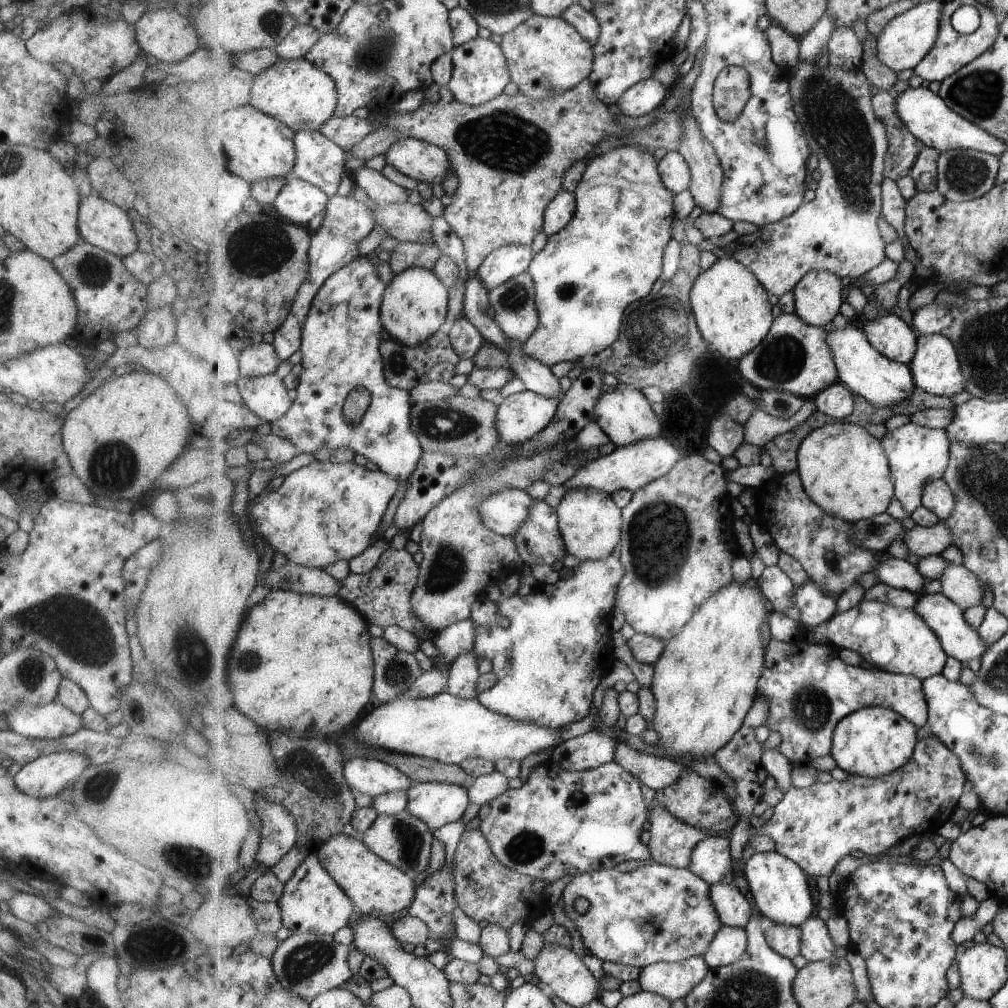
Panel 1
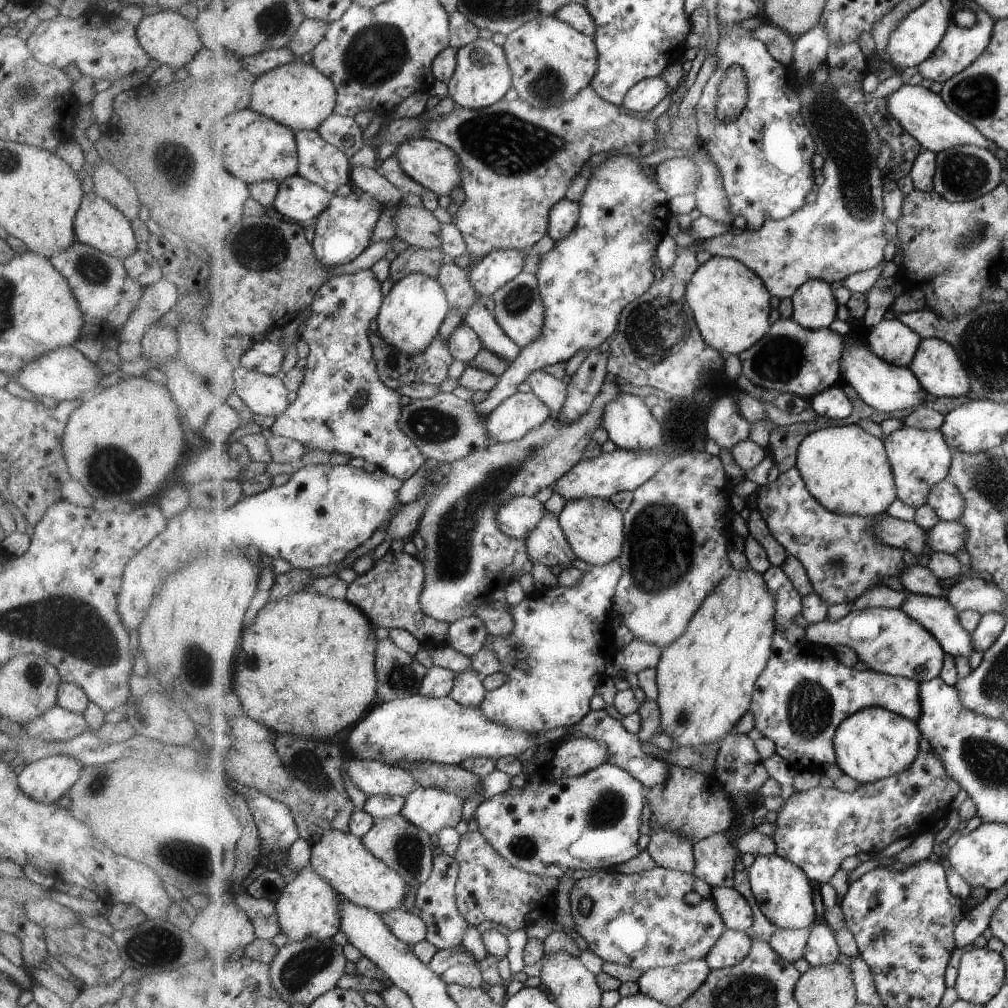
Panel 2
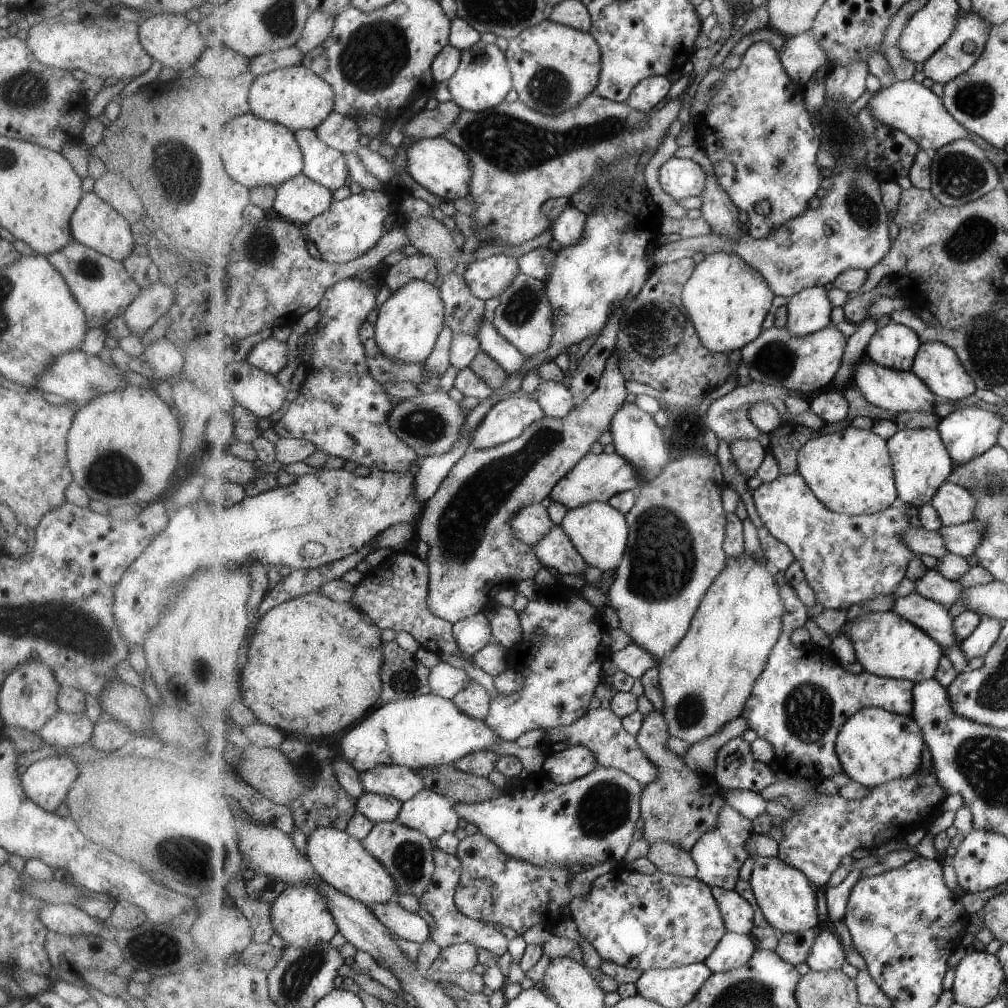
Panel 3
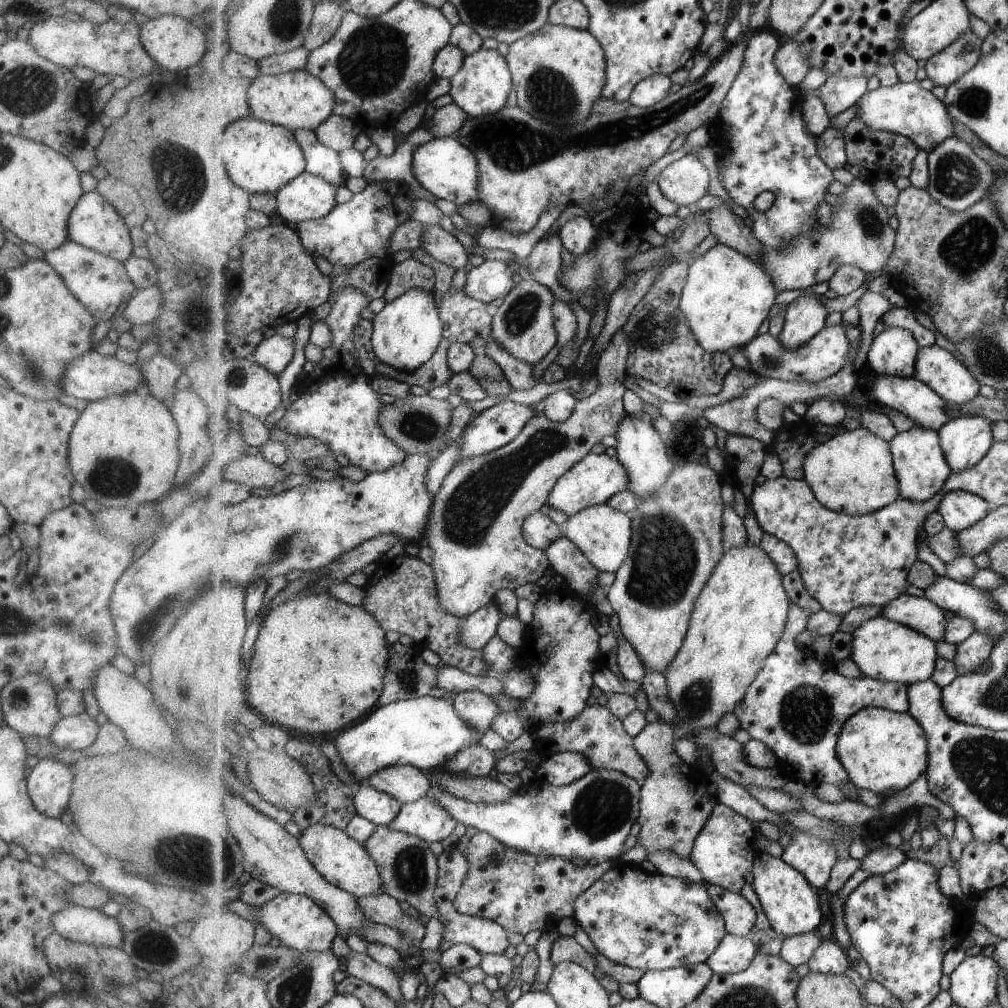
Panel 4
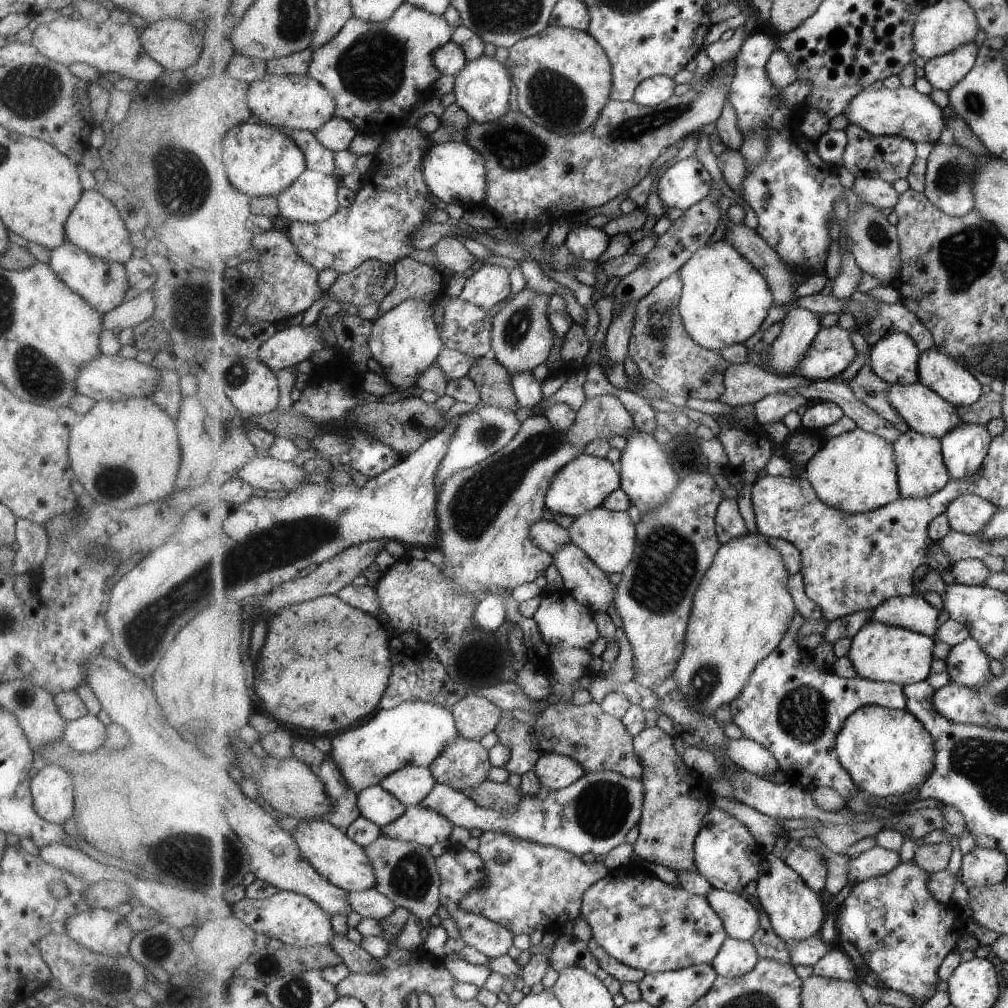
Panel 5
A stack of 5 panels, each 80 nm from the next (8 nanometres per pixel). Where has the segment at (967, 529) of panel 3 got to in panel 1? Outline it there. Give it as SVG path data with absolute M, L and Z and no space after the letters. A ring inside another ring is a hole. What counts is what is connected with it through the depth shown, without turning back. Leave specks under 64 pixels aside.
M913 517L902 520L905 527L903 536L909 552L923 558L929 555L940 555L949 546L954 545L951 529L944 521L939 521L935 526L924 527L918 525Z

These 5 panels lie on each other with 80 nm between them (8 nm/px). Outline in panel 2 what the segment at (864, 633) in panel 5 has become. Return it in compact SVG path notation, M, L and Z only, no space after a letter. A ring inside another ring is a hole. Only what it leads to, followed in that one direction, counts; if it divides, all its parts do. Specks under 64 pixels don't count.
M854 609L837 622L812 623L806 632L809 642L834 648L839 645L851 647L869 668L894 677L927 682L939 677L944 665L946 652L939 639L903 609Z

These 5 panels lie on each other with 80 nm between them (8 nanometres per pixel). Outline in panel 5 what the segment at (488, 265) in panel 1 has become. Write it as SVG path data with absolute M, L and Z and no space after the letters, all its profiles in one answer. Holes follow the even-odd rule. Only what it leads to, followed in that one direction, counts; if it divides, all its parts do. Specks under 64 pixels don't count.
M483 266L478 271L467 275L459 296L464 301L480 307L495 306L505 301L513 292L509 271L498 266Z

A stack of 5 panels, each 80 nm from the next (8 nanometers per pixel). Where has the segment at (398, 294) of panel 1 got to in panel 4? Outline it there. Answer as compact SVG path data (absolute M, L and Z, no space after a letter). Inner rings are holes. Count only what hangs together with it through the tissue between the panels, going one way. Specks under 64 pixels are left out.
M412 288L403 296L386 303L372 321L372 343L376 358L380 360L381 366L387 367L393 375L420 369L433 358L444 339L444 322L433 293L420 288Z

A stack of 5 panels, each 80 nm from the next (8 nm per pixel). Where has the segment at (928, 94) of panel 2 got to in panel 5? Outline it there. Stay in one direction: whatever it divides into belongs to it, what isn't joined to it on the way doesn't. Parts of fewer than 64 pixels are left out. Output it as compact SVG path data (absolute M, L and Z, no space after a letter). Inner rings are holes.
M900 86L897 90L890 88L863 89L844 113L849 124L865 129L873 136L907 137L914 143L929 142L933 145L941 138L941 132L946 128L946 112L933 102L929 95L917 92L914 87Z

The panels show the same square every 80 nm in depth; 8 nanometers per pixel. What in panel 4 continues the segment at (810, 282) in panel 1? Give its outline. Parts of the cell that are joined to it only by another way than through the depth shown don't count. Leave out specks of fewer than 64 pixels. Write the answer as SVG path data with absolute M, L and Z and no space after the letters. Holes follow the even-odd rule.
M818 295L793 299L786 310L786 321L778 336L789 349L799 349L816 337L828 324L830 312Z

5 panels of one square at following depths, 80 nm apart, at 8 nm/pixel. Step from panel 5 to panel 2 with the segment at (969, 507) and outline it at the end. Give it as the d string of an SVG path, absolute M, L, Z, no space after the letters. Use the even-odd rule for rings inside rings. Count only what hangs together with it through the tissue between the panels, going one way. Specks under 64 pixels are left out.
M949 479L937 483L930 492L928 504L931 505L941 521L959 521L965 510L964 494Z

